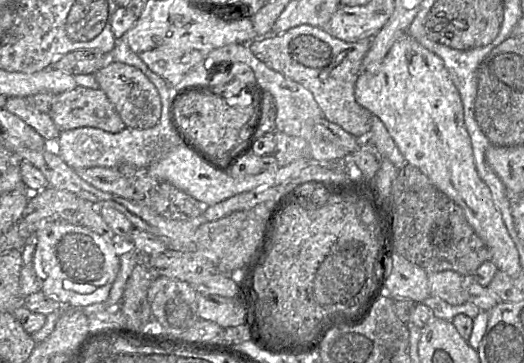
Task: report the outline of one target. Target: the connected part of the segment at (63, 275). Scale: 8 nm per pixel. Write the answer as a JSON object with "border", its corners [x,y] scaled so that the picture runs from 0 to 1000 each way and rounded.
{"border":[[[101,609],[82,620],[67,645],[65,661],[80,708],[84,758],[78,763],[78,804],[124,846],[162,846],[202,832],[229,738],[225,689],[216,667],[162,625],[124,609]]]}

